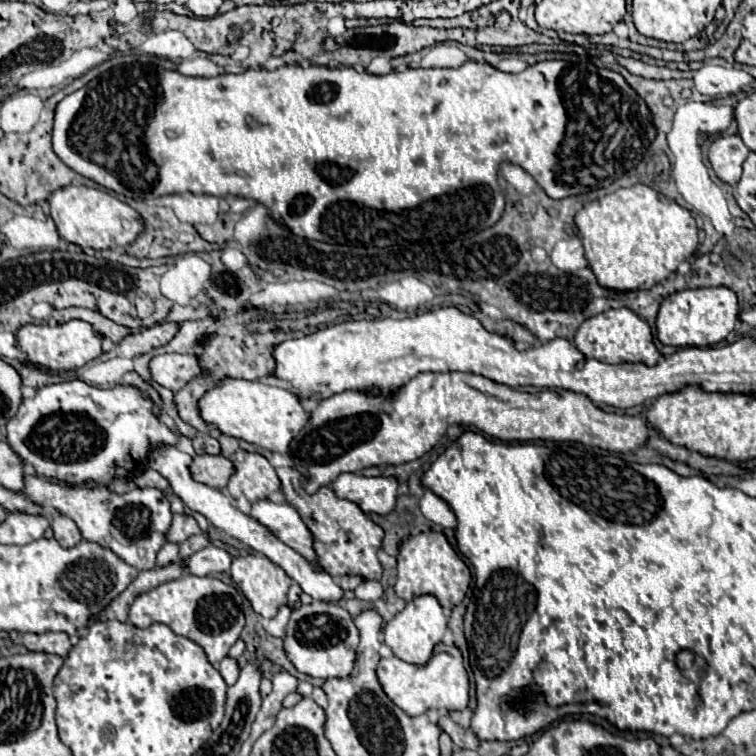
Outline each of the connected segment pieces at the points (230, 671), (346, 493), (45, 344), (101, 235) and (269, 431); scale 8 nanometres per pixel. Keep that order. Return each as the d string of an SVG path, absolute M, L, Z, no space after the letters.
M225 656L225 658L219 662L217 670L219 670L219 674L223 676L223 680L225 680L229 686L233 686L233 684L237 682L237 678L239 678L239 666L237 666L237 660L231 658L231 656Z
M345 472L333 480L331 488L339 498L347 498L355 502L365 514L375 512L385 516L395 508L395 500L397 500L395 476L367 478L363 474Z
M69 320L67 324L27 324L17 332L17 342L19 348L29 356L29 362L43 366L51 372L61 372L61 370L75 370L91 362L93 358L101 356L101 336L93 330L89 322L83 320Z
M65 186L49 196L51 218L57 224L57 232L67 242L79 244L81 248L89 246L93 250L109 250L131 246L135 238L143 232L145 224L139 212L135 212L129 204L117 200L113 194L87 186Z
M225 378L199 400L199 412L205 422L217 426L223 434L257 444L269 452L279 452L283 456L289 450L289 442L309 420L309 412L297 394L261 382L229 378Z

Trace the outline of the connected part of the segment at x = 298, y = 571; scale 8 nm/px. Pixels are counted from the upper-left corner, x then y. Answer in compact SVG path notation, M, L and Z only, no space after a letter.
M161 446L161 448L153 448L151 456L149 456L149 466L153 470L157 470L159 474L163 474L169 484L171 484L171 490L183 500L183 504L191 510L191 512L199 512L203 514L217 530L237 538L239 542L247 544L249 548L253 548L255 552L267 556L271 562L275 562L277 566L281 566L299 586L305 594L309 594L311 598L317 598L317 600L325 600L325 602L335 602L339 598L343 598L343 590L331 580L331 576L327 572L313 572L311 564L297 552L293 552L293 548L285 546L281 540L277 540L277 536L265 528L261 522L257 522L255 518L243 514L241 510L237 510L227 496L223 496L219 490L215 488L209 488L205 484L199 484L191 478L191 472L189 472L189 464L193 462L193 458L181 450L177 450L175 446Z

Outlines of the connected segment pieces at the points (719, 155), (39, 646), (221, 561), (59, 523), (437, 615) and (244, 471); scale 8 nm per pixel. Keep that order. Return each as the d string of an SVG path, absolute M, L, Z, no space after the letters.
M723 134L715 138L709 146L709 162L717 178L729 186L735 186L741 178L741 166L749 156L749 148L743 140L733 134Z
M47 632L47 634L23 634L23 646L31 652L47 652L65 658L71 648L71 642L69 636L65 636L63 632Z
M207 546L201 552L195 552L193 556L185 558L185 564L189 564L189 572L195 576L207 576L213 572L227 572L233 562L233 556L217 546Z
M55 514L55 516L53 516L53 522L51 522L51 528L53 528L55 540L57 540L63 548L71 548L71 546L75 546L75 544L81 540L81 532L79 532L77 524L75 524L69 516Z
M423 594L423 596L417 596L413 598L411 602L407 602L407 606L395 614L395 618L391 618L385 628L383 628L383 642L393 650L393 654L409 664L427 664L431 652L433 652L433 646L437 642L441 642L443 634L445 634L445 628L447 628L447 616L443 614L443 608L441 604L437 602L435 596L431 594Z
M245 452L245 458L235 464L235 474L231 476L227 488L235 500L243 496L249 502L257 502L267 498L271 492L281 490L281 480L267 458Z

